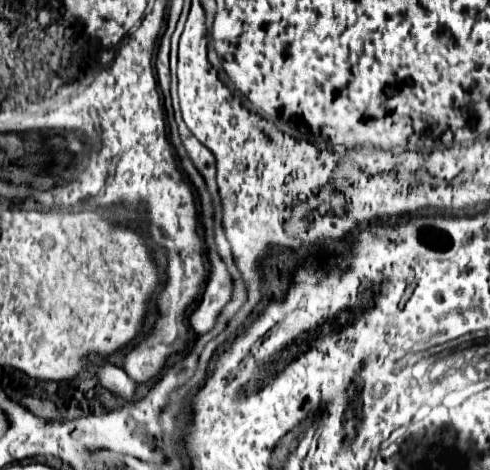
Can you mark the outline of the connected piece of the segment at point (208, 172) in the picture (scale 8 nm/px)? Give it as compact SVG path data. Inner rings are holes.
M177 120L177 124L179 124L181 140L183 140L183 144L185 144L185 148L187 148L189 156L191 156L193 164L195 164L197 170L205 176L207 186L209 186L209 192L211 192L211 196L213 196L213 202L217 204L217 202L219 202L219 192L217 192L217 180L215 180L215 172L217 172L217 170L215 170L215 156L213 156L213 152L211 152L209 148L205 148L205 146L191 134L191 130L185 126L185 122L179 122L179 120Z

